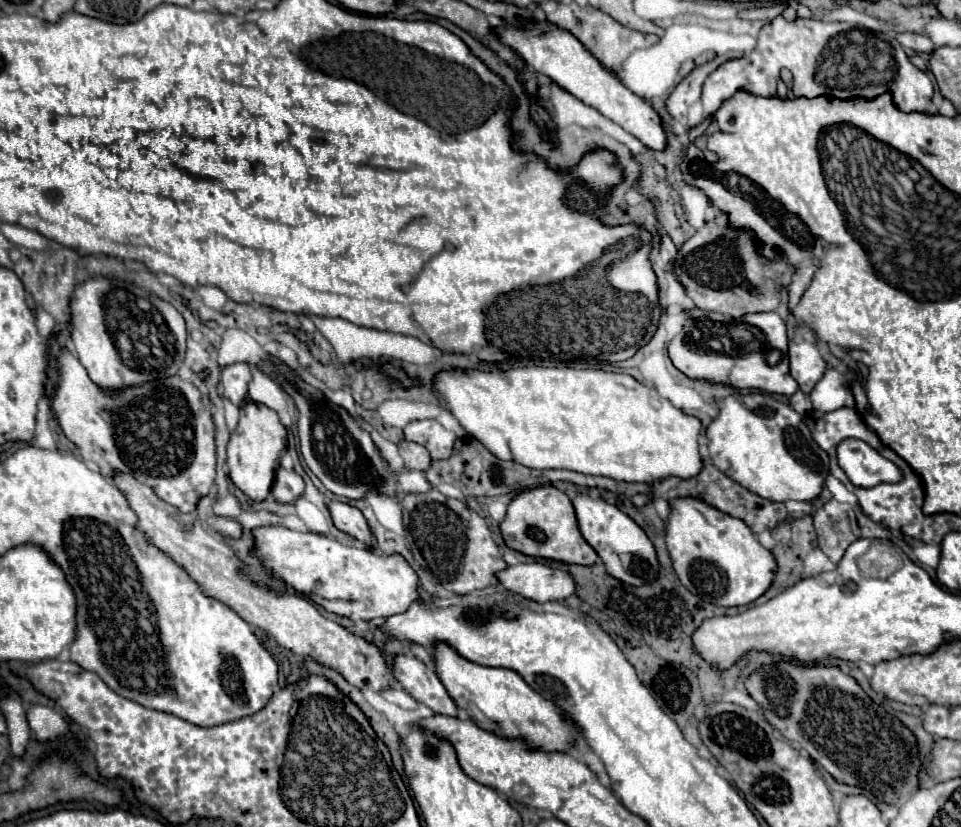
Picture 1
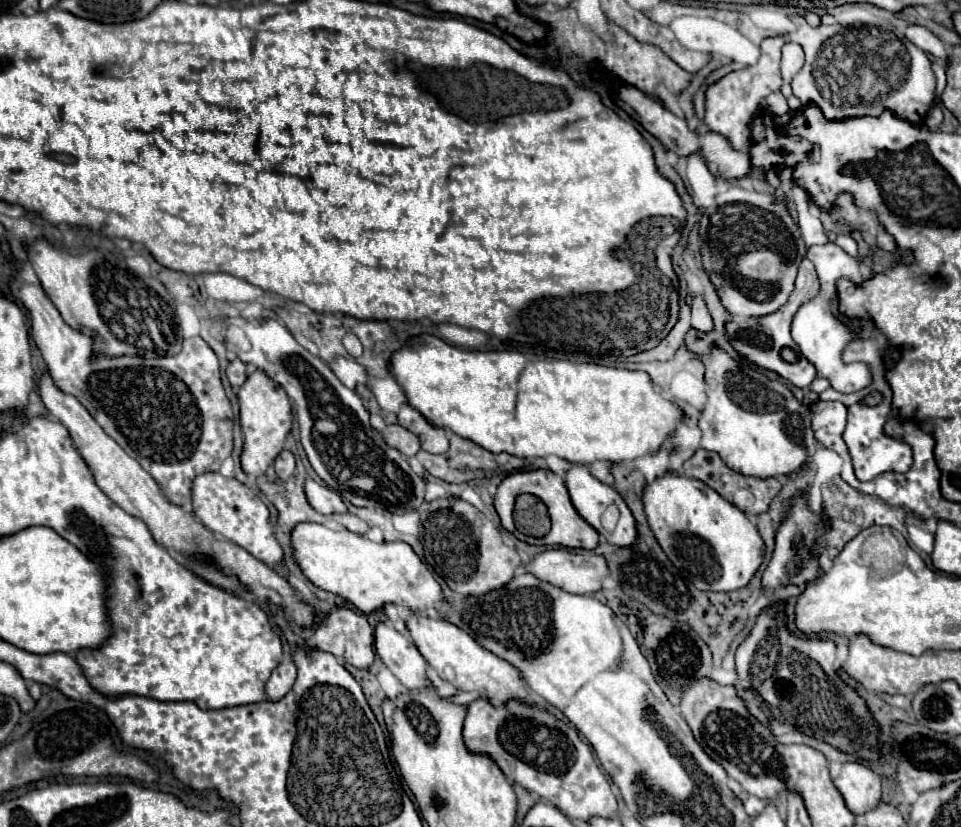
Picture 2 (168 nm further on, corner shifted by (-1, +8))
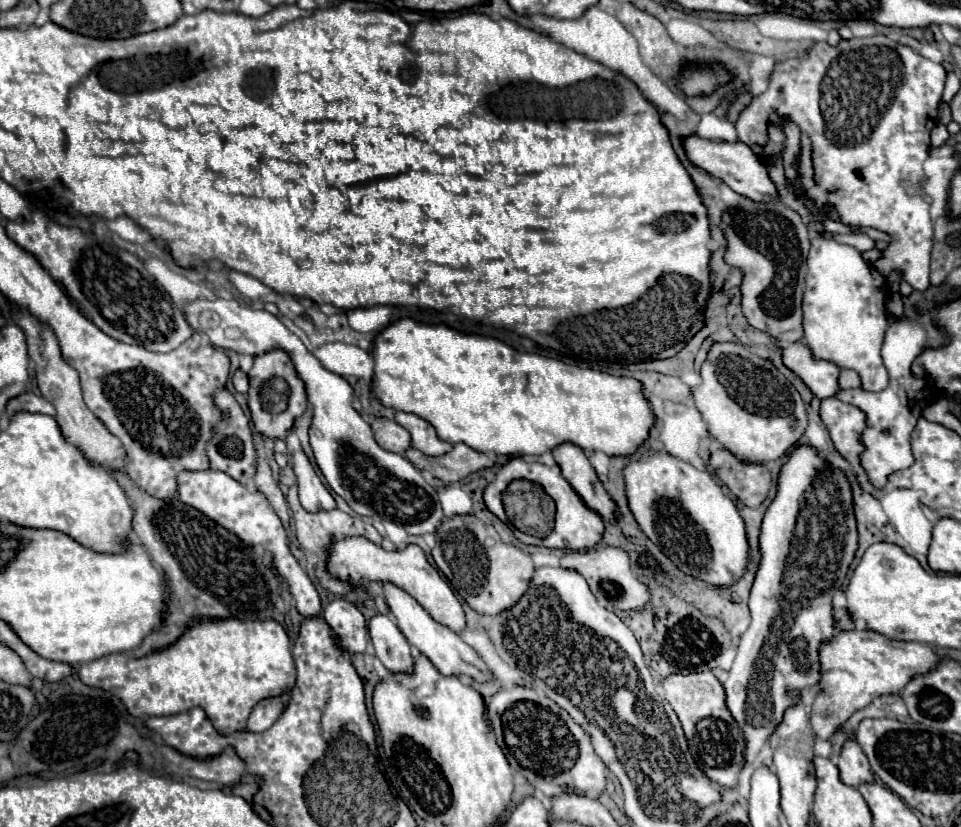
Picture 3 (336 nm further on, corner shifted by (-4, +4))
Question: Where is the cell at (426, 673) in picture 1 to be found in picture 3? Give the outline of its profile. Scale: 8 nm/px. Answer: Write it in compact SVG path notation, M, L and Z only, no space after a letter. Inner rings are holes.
M374 614L368 622L368 632L378 660L390 672L410 672L412 670L412 652L388 614Z

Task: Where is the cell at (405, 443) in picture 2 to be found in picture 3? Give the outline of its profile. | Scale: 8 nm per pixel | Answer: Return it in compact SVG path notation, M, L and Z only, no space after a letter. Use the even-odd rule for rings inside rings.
M376 418L370 426L372 426L376 442L384 450L404 454L404 450L410 448L410 432L402 428L398 422L388 420L388 418Z

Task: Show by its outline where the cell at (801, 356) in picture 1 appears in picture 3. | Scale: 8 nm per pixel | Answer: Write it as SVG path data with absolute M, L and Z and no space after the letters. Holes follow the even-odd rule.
M814 236L810 242L808 254L808 274L804 284L804 342L812 350L818 360L832 360L840 368L852 368L862 378L862 388L880 390L888 386L888 372L880 358L880 348L884 342L884 332L888 328L888 312L886 300L890 296L886 278L876 272L872 264L868 264L862 254L846 244L838 244L836 240L828 240L822 236Z

